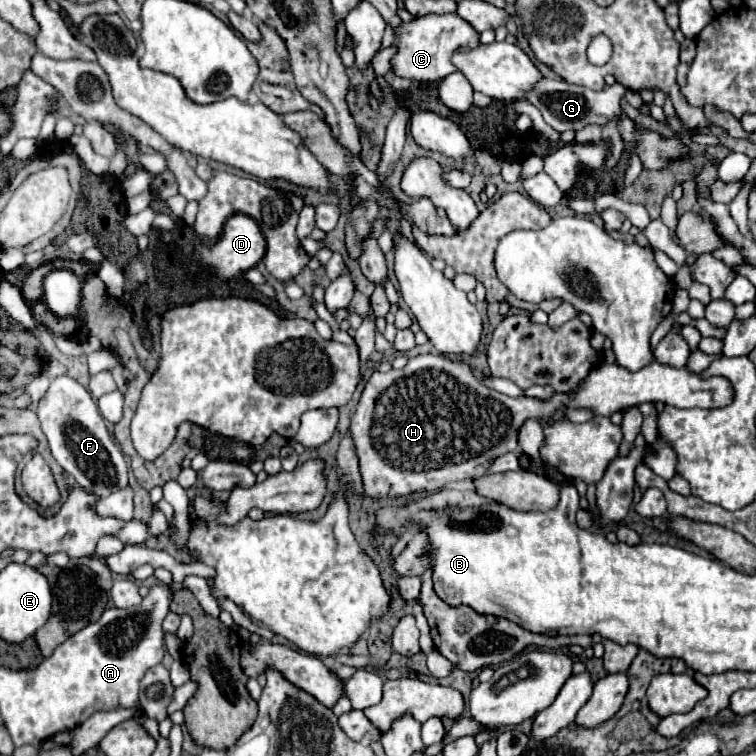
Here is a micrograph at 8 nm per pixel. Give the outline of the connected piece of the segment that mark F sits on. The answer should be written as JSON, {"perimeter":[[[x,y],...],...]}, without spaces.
{"perimeter":[[[69,375],[53,379],[45,397],[37,405],[37,415],[55,461],[77,481],[81,489],[103,499],[113,491],[129,487],[129,465],[109,435],[91,393],[83,385]]]}

